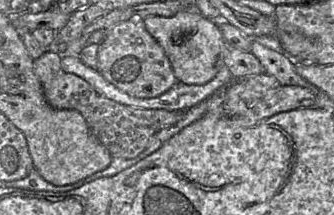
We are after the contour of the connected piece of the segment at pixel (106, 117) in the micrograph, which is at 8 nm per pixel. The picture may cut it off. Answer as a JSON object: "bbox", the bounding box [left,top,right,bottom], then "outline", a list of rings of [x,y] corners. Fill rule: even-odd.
{"bbox":[33,49,182,158],"outline":[[[48,49],[33,60],[34,72],[42,85],[45,99],[53,108],[78,111],[112,157],[135,158],[145,150],[157,132],[173,126],[181,117],[182,112],[132,107],[98,94],[83,78],[62,69],[62,56],[55,49]]]}

